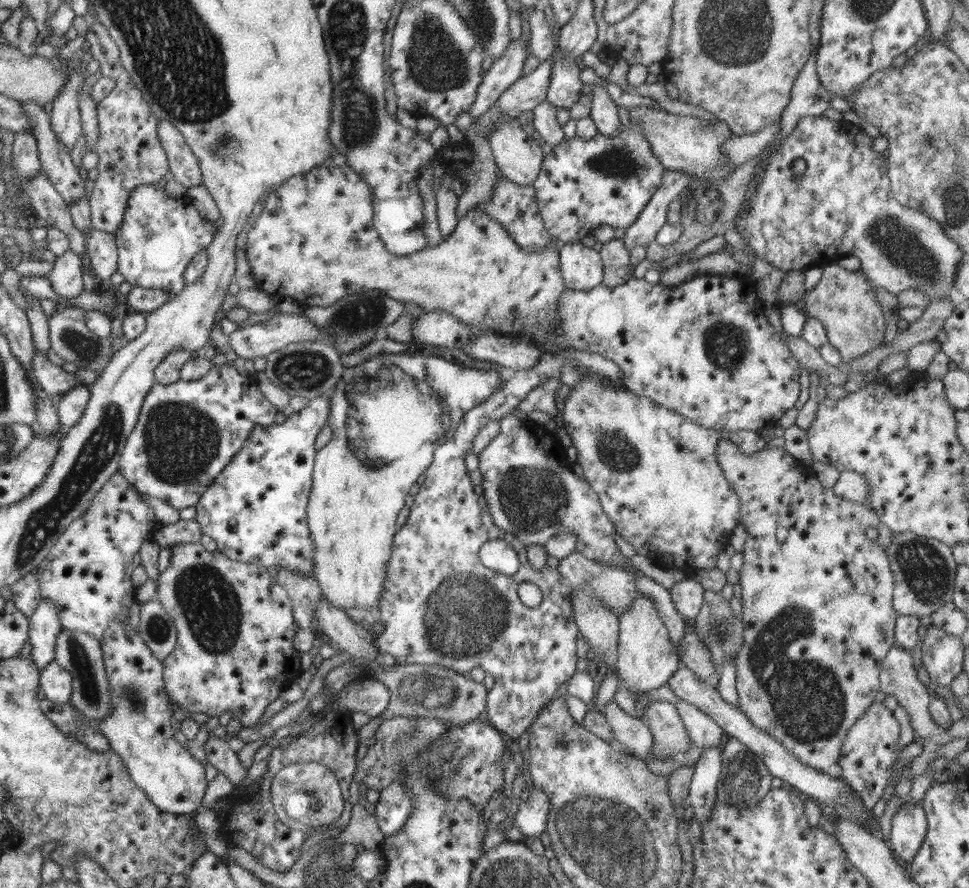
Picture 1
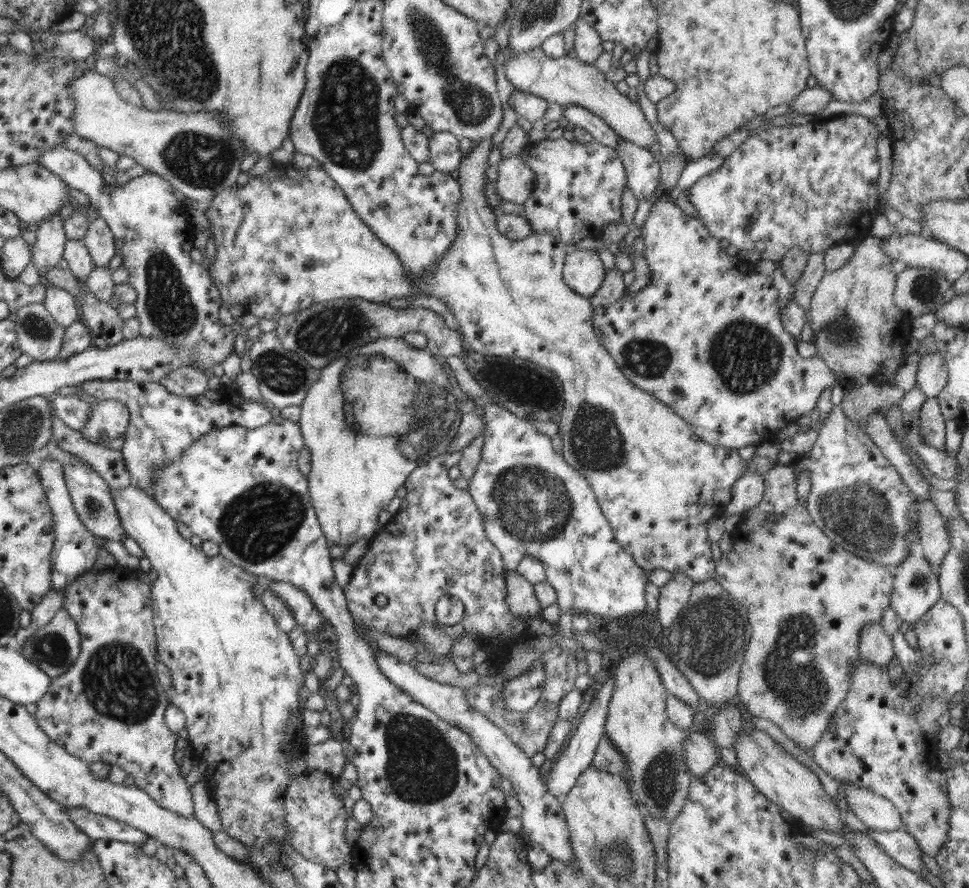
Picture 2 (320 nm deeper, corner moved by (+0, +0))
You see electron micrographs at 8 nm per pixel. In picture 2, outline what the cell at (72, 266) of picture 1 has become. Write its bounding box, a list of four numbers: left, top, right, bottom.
[43,286,80,329]

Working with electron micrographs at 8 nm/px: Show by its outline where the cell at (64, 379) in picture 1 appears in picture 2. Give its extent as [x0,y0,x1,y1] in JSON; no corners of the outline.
[79,379,272,496]

